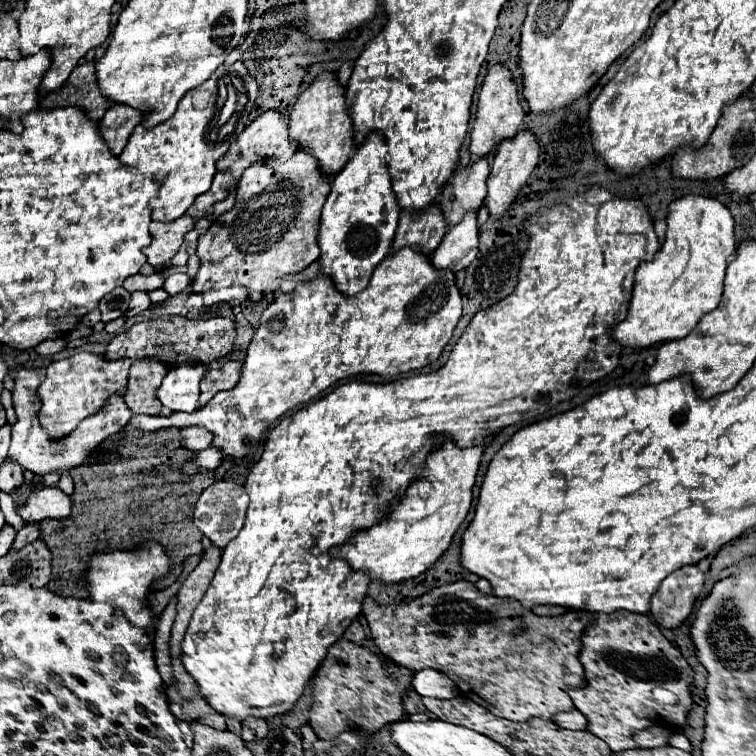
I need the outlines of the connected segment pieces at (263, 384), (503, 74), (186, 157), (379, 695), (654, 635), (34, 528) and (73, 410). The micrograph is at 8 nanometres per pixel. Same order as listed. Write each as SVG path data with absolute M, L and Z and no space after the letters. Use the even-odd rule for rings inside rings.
M405 246L385 256L385 260L373 270L371 282L355 296L341 294L331 278L323 272L307 282L297 282L293 290L273 292L273 302L263 310L261 324L247 348L247 360L243 362L243 374L235 388L217 394L203 408L193 414L173 412L171 416L145 416L133 414L129 426L135 430L155 432L159 428L187 428L205 426L215 434L213 446L221 448L225 456L243 458L261 440L263 432L285 412L299 404L307 404L317 398L335 382L357 374L381 374L397 376L415 368L423 368L439 358L445 344L451 340L453 328L461 318L461 292L455 282L453 270L439 270L431 264L431 258L421 250Z
M505 64L491 66L481 86L481 92L479 92L479 104L477 104L477 114L475 114L475 122L471 130L471 146L469 146L471 160L477 160L481 156L495 152L501 140L513 138L523 122L523 116L525 112L519 104L519 90L517 90L511 70Z
M245 74L241 76L245 80L245 86L247 86L247 104L245 104L245 110L243 110L243 116L241 120L237 122L235 130L231 132L231 136L227 138L217 138L217 126L215 126L215 116L217 116L217 110L215 110L215 102L217 102L217 88L211 88L213 86L213 80L205 82L203 86L187 92L179 106L177 106L177 112L153 126L153 128L147 128L143 122L137 124L137 128L133 130L127 146L123 148L121 152L121 162L125 162L127 166L133 166L137 168L139 172L151 172L159 182L161 182L161 188L159 188L159 194L157 198L153 198L149 202L151 206L151 218L153 220L161 220L161 222L171 222L179 216L183 216L187 212L187 208L195 202L195 198L203 192L209 190L211 186L211 180L215 176L215 170L217 170L217 160L229 150L229 144L235 140L235 136L247 126L247 116L253 108L253 102L257 98L257 88L259 88L259 82L251 76L251 74ZM201 88L205 90L213 90L211 96L209 96L209 104L199 110L195 108L193 104L193 96L195 92L201 92Z
M341 638L329 648L325 660L321 662L321 666L315 674L313 706L311 706L311 714L309 714L309 724L319 738L333 738L333 734L339 734L349 724L355 724L355 726L361 726L365 730L375 730L377 732L383 724L401 720L401 716L403 716L401 700L405 696L405 688L411 686L411 676L413 676L413 672L405 672L397 664L387 664L385 666L385 664L381 664L379 656L375 656L367 648L357 646L357 644Z
M617 610L611 614L595 614L593 618L595 624L587 626L585 634L581 636L581 662L585 666L587 686L571 690L575 708L581 710L589 720L587 730L605 740L613 752L621 752L627 748L637 748L631 740L631 734L637 730L649 726L683 726L693 704L689 692L693 670L679 650L671 646L671 642L661 634L659 626L645 614Z
M29 522L29 524L25 524L23 530L17 532L17 538L15 538L15 542L13 542L13 548L25 546L27 542L37 540L39 536L41 536L41 522Z
M79 352L71 358L51 362L47 366L47 378L37 388L37 398L41 402L39 408L39 424L49 434L51 440L59 440L73 432L81 420L97 414L109 402L111 396L123 396L127 392L127 376L131 368L131 358L109 360L101 354Z

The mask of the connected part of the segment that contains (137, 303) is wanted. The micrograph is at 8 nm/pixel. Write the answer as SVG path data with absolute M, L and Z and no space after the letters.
M135 292L133 294L133 302L131 302L131 308L129 308L129 316L135 316L139 312L143 312L145 308L151 306L151 300L145 292Z

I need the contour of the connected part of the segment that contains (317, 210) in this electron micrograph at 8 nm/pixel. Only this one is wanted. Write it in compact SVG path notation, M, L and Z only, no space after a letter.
M297 150L289 162L273 166L269 158L257 160L251 164L237 186L237 204L199 238L197 258L201 260L199 272L193 278L193 292L207 292L205 306L213 306L217 302L227 302L231 306L241 304L245 296L235 296L237 290L259 290L261 286L271 284L275 278L281 278L291 272L299 272L319 258L319 224L321 224L321 208L331 190L331 176L321 174L321 166L317 158L309 150Z

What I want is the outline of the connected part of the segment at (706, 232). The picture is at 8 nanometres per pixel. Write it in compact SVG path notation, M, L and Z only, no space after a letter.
M687 194L669 204L667 214L667 234L665 242L659 246L655 258L651 262L641 262L635 272L635 284L627 308L627 318L613 326L611 336L623 348L647 348L657 342L667 342L675 338L683 338L689 334L697 322L715 310L723 296L723 278L727 268L727 258L735 252L735 236L733 236L735 220L725 204L711 196Z

